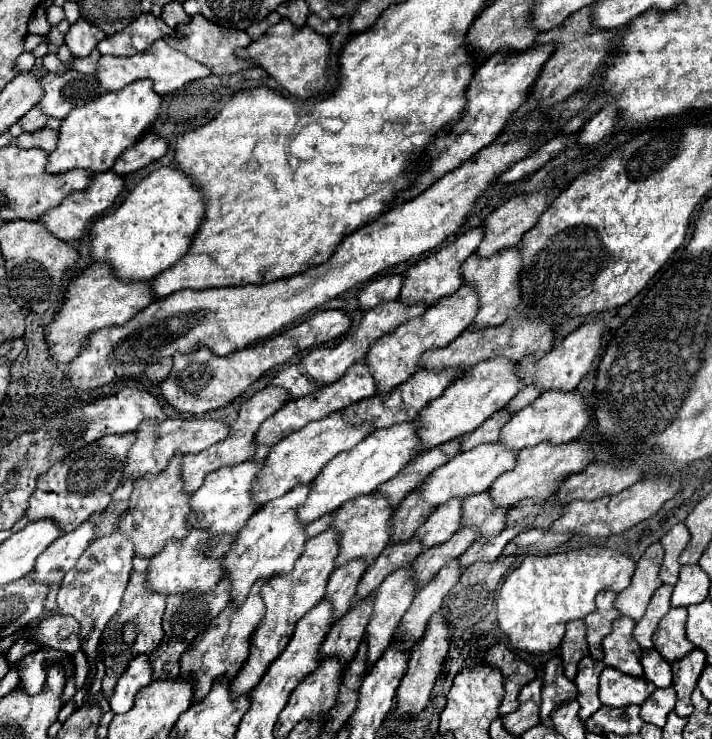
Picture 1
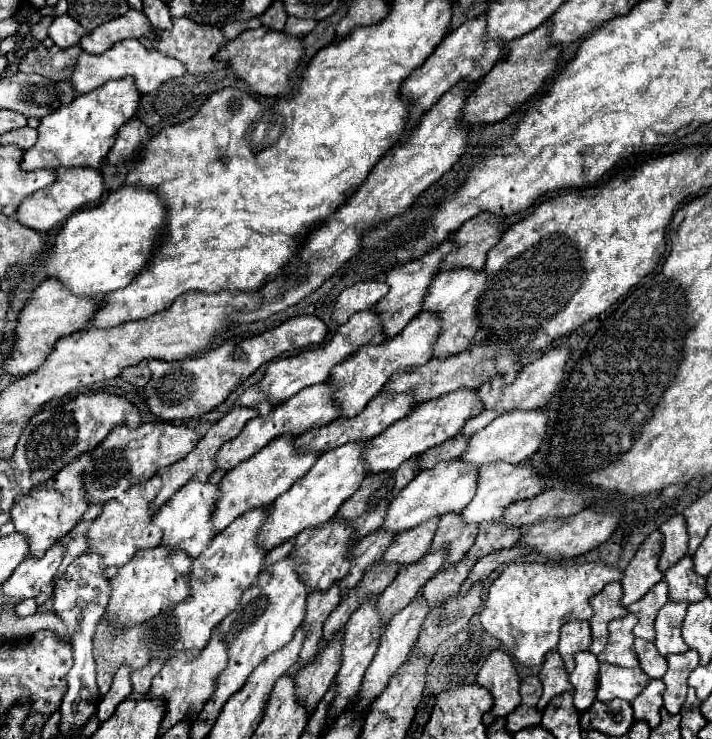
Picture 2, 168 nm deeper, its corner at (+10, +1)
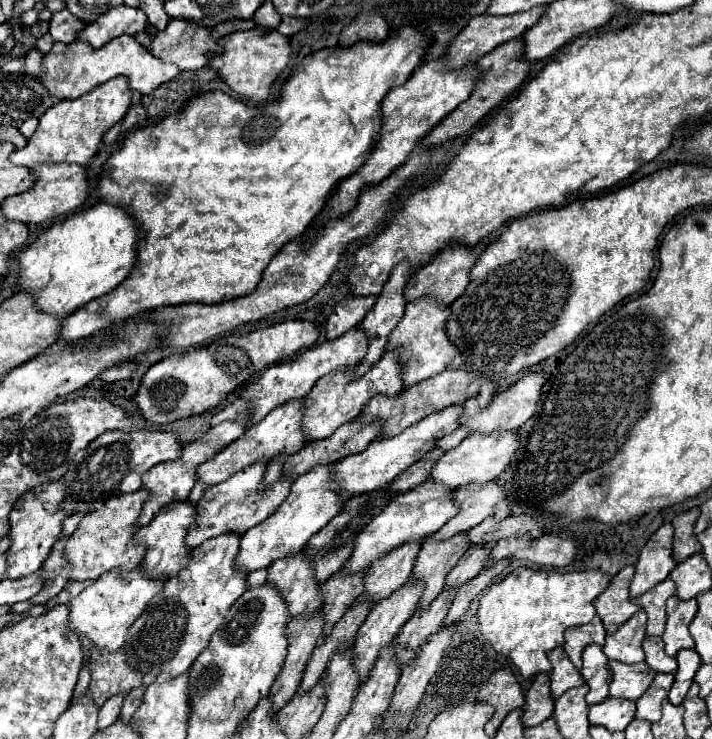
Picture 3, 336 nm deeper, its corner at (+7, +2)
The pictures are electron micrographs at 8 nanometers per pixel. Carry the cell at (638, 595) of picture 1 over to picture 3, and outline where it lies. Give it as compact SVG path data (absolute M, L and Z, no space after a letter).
M671 523L661 525L653 533L651 541L647 541L647 545L643 547L639 561L635 565L631 597L639 597L639 595L647 593L651 587L665 581L669 577L669 573L675 569L677 563L671 557L671 553L673 553L671 541L673 541L673 525Z

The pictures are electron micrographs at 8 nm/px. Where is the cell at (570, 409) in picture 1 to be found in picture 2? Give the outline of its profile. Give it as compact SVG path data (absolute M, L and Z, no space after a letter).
M538 408L538 410L512 410L506 414L500 414L494 422L490 422L484 430L476 432L470 438L468 450L462 454L464 460L482 466L482 464L490 464L490 462L510 462L510 464L520 464L524 460L528 460L534 452L538 452L540 444L546 440L548 430L550 430L550 416L546 408Z

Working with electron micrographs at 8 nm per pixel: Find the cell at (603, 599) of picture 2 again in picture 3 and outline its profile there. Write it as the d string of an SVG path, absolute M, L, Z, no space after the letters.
M627 565L623 567L609 583L609 587L595 599L597 615L603 619L607 635L613 635L619 625L623 625L631 615L635 615L641 607L631 601L629 597L629 585L633 579L635 567Z

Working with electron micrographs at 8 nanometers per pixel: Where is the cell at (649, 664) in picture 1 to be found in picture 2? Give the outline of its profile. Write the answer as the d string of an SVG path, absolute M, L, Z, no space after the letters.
M636 638L634 640L634 650L638 654L640 668L648 674L648 678L662 678L666 674L666 670L668 670L666 658L658 654L658 650L654 648L652 642Z

